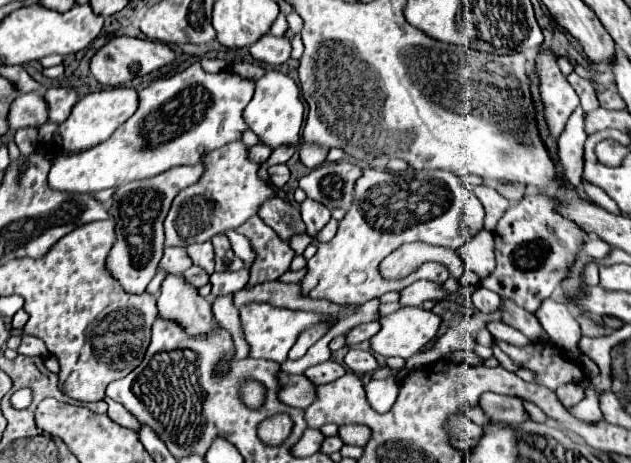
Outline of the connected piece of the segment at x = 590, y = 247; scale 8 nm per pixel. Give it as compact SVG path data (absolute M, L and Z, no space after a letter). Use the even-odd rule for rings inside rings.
M588 238L586 244L584 244L584 248L582 248L582 252L584 252L586 256L592 256L592 258L602 260L602 258L610 256L612 246L610 246L608 242L604 242L602 238Z

